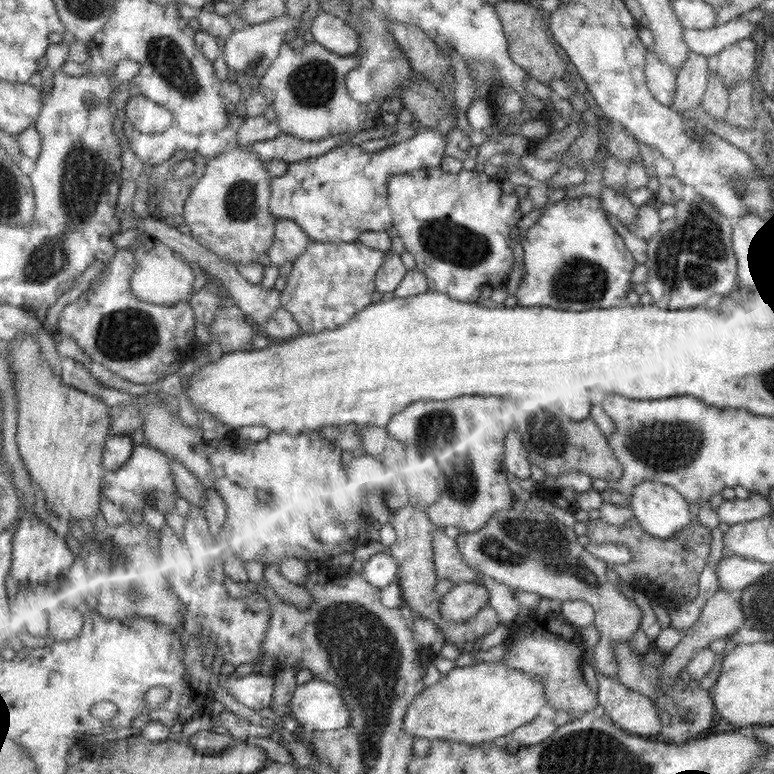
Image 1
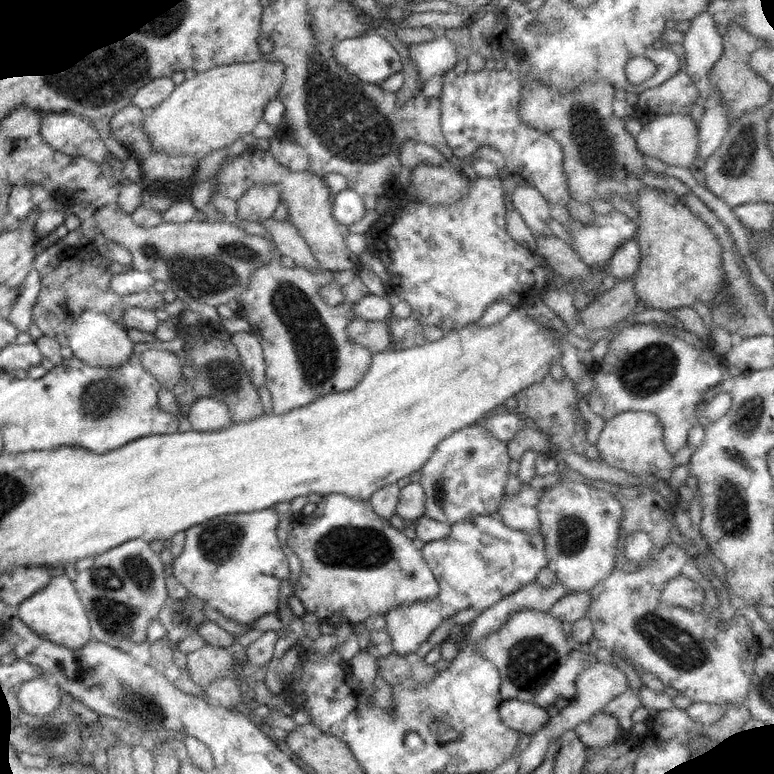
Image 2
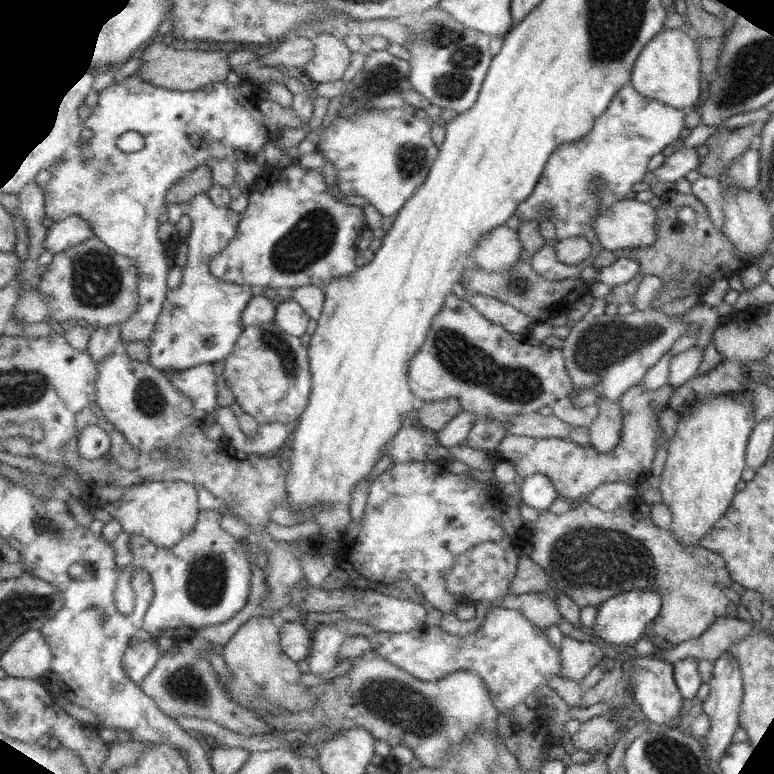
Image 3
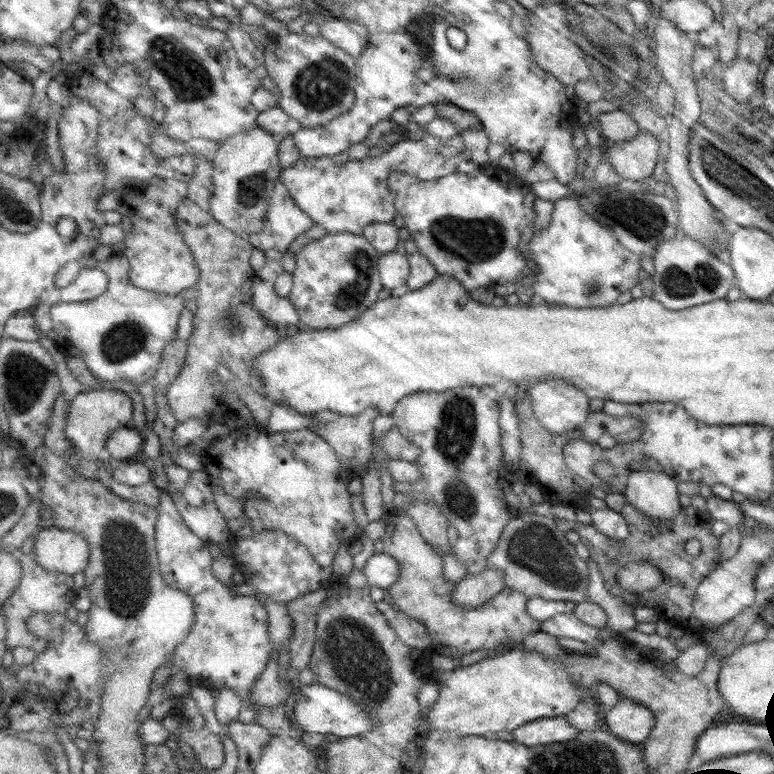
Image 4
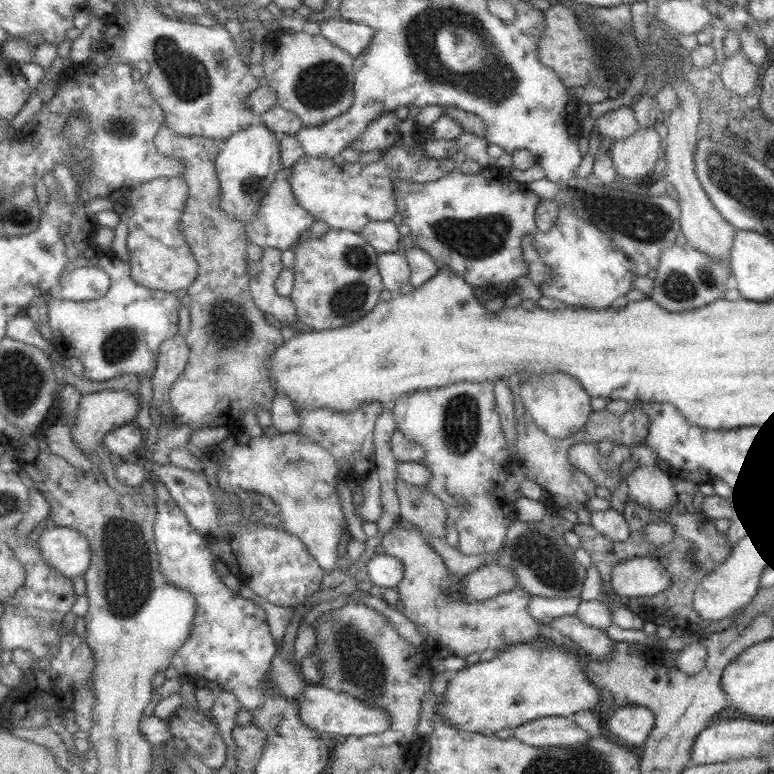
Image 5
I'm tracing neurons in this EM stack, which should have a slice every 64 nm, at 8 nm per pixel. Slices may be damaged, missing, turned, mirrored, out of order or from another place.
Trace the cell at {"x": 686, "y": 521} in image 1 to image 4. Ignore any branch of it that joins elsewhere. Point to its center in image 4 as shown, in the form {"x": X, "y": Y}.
{"x": 653, "y": 494}

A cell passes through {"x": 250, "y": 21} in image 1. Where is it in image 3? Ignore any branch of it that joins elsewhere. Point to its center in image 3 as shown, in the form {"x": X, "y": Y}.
{"x": 1, "y": 269}

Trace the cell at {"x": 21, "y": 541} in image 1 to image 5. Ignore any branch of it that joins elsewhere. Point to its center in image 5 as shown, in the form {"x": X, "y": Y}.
{"x": 66, "y": 549}

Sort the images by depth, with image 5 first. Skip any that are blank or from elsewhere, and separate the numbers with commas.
5, 4, 3, 2, 1

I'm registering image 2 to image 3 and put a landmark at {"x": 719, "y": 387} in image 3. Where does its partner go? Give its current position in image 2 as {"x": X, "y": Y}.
{"x": 141, "y": 164}

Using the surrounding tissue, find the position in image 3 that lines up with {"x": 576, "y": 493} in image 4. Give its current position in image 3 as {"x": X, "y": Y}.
{"x": 578, "y": 284}

